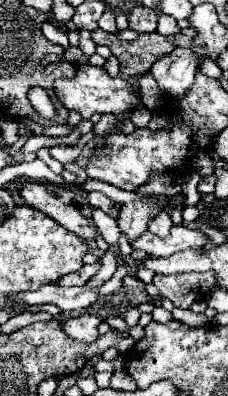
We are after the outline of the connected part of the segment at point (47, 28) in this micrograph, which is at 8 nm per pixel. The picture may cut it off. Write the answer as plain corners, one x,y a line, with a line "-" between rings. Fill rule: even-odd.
46,21
41,27
43,35
51,42
61,45
64,49
69,46
68,35
57,30
51,22

